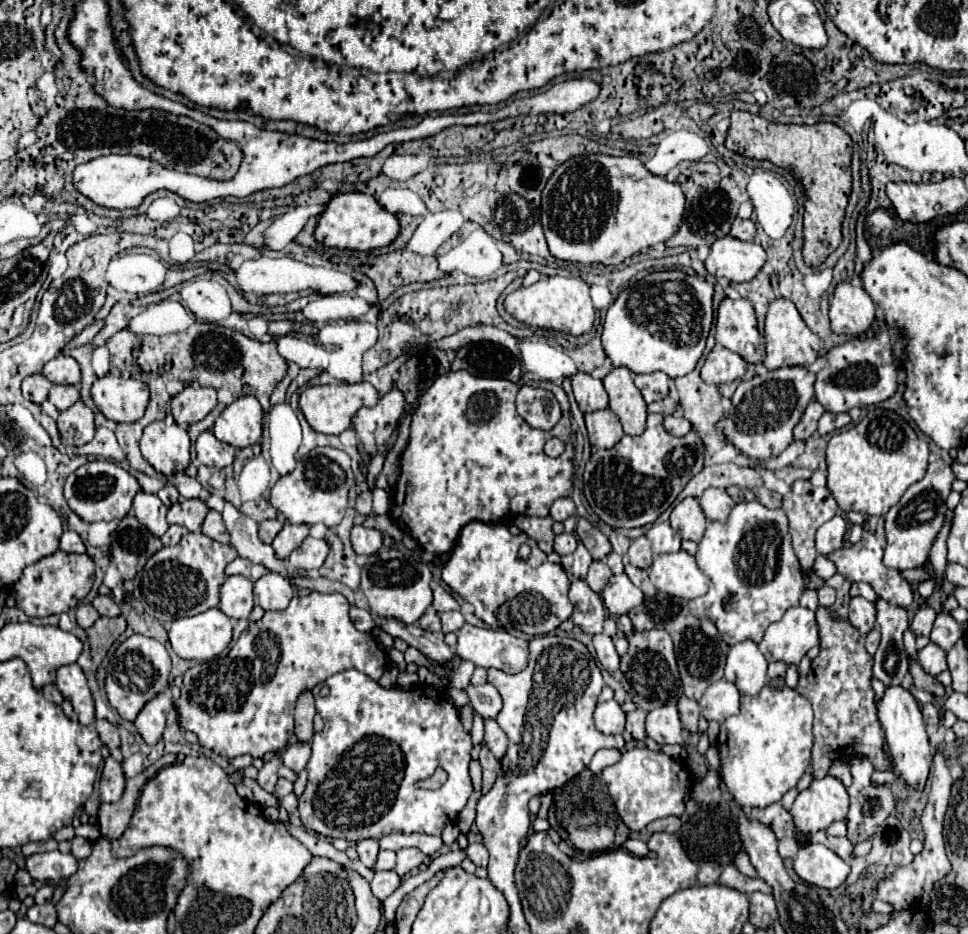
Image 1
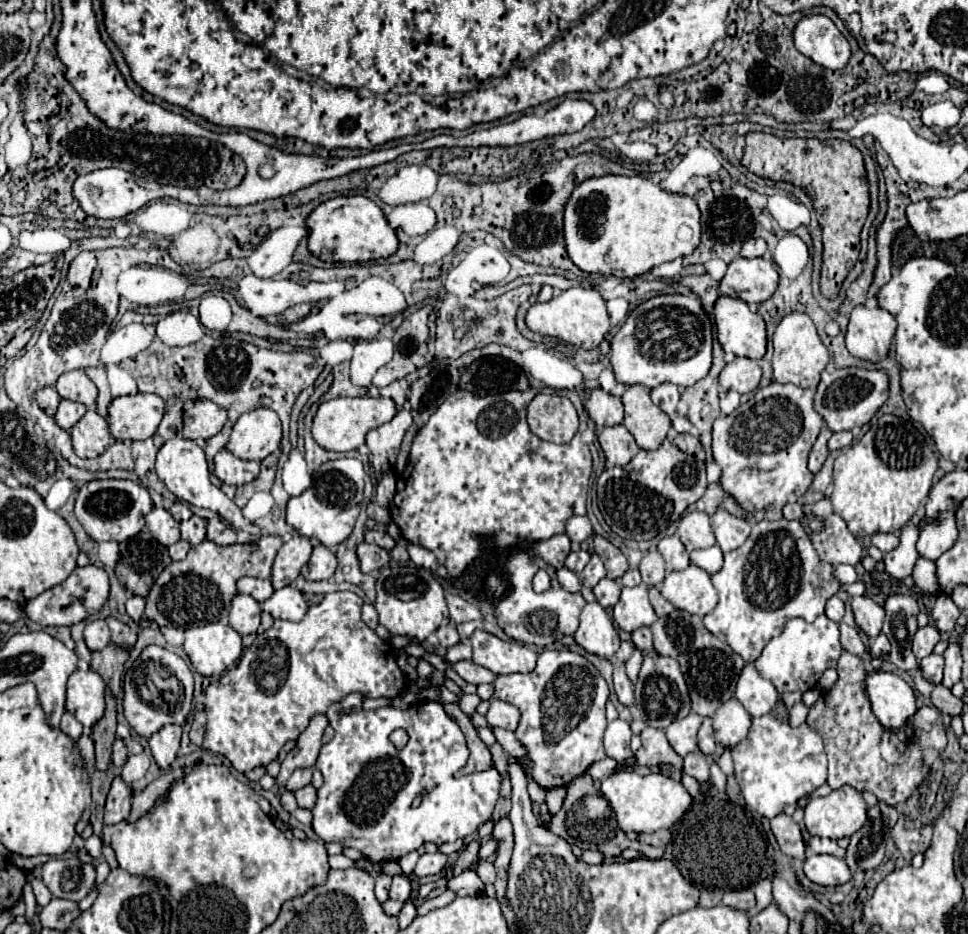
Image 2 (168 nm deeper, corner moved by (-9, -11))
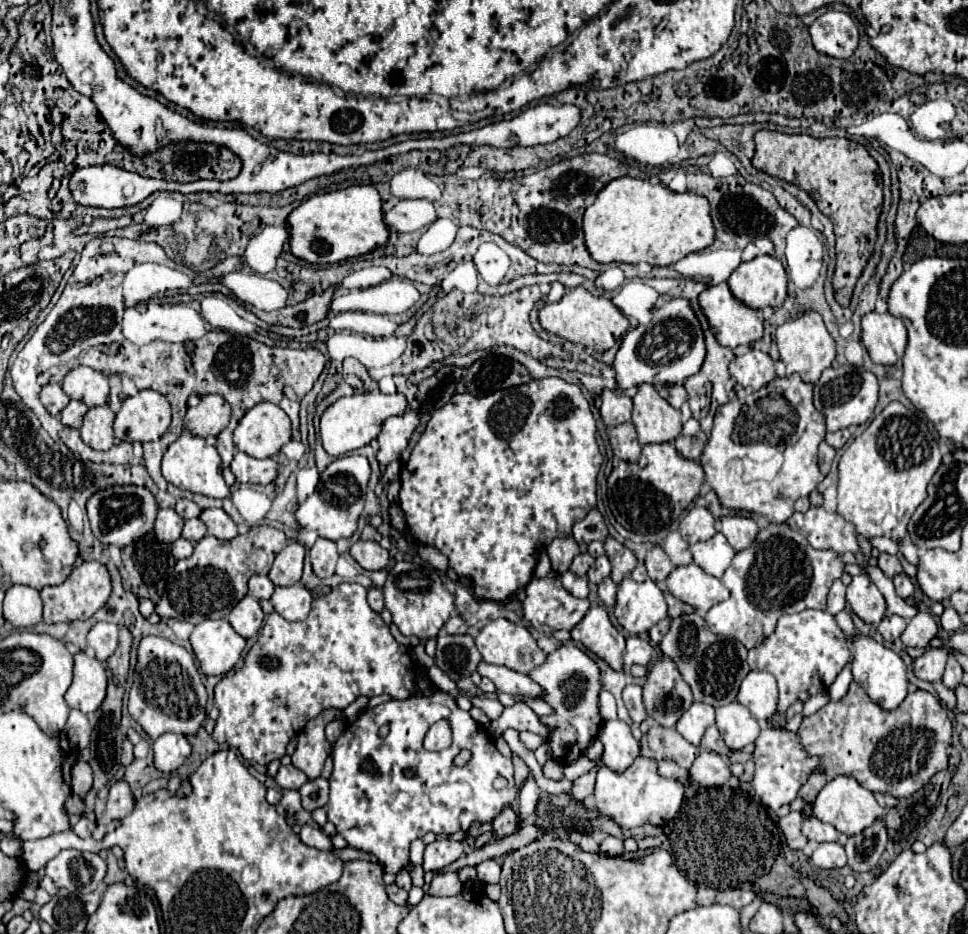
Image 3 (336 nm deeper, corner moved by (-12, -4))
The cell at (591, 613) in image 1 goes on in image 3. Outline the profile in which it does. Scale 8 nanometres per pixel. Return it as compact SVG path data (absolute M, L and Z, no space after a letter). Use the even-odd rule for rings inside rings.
M592 606L582 622L572 628L572 640L582 642L612 670L622 670L626 639L612 626L602 606Z

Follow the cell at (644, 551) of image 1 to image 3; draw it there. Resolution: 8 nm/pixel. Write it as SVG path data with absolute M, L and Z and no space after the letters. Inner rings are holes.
M654 546L654 548L646 554L646 568L648 568L648 576L650 576L654 582L664 580L664 578L674 570L668 554L666 554L660 546Z

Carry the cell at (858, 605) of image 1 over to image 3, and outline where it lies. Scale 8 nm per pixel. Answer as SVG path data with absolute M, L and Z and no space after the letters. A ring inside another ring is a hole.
M854 576L846 588L846 602L852 612L866 624L876 626L886 614L886 602L876 584L868 576Z

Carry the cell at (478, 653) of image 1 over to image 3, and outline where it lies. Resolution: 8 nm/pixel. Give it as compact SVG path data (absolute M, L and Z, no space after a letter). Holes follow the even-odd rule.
M506 618L484 626L476 636L476 646L486 664L506 666L522 674L530 674L546 662L546 654L538 648L526 626L518 626Z

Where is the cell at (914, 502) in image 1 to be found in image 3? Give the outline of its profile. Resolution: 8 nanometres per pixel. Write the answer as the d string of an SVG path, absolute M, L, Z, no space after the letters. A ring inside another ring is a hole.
M880 554L878 556L878 568L888 576L888 578L894 578L896 574L902 572L902 564L898 562L898 558L890 556L890 554Z

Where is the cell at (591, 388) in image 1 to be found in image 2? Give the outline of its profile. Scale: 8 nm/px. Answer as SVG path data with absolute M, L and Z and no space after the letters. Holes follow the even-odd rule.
M591 389L589 399L585 401L585 409L597 427L619 425L623 421L621 399L603 389Z

